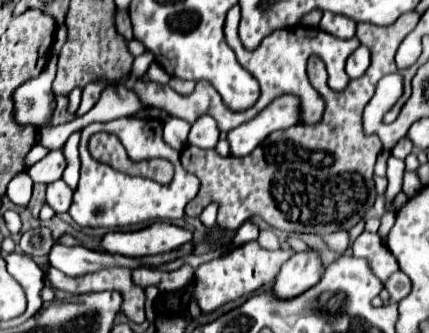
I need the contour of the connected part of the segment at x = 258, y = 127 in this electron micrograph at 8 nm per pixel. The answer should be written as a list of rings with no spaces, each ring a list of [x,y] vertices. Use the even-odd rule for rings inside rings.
[[[279,96],[265,110],[261,110],[253,120],[233,128],[227,134],[231,156],[241,158],[265,140],[275,130],[285,130],[299,122],[299,98],[297,96]]]

